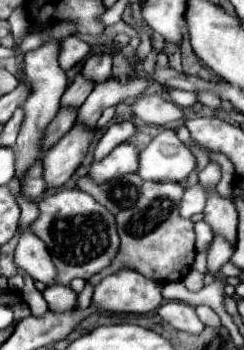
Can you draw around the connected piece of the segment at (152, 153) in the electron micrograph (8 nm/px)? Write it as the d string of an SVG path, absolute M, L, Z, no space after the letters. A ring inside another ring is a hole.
M171 129L161 131L139 155L137 175L149 181L181 181L195 167L195 157Z

